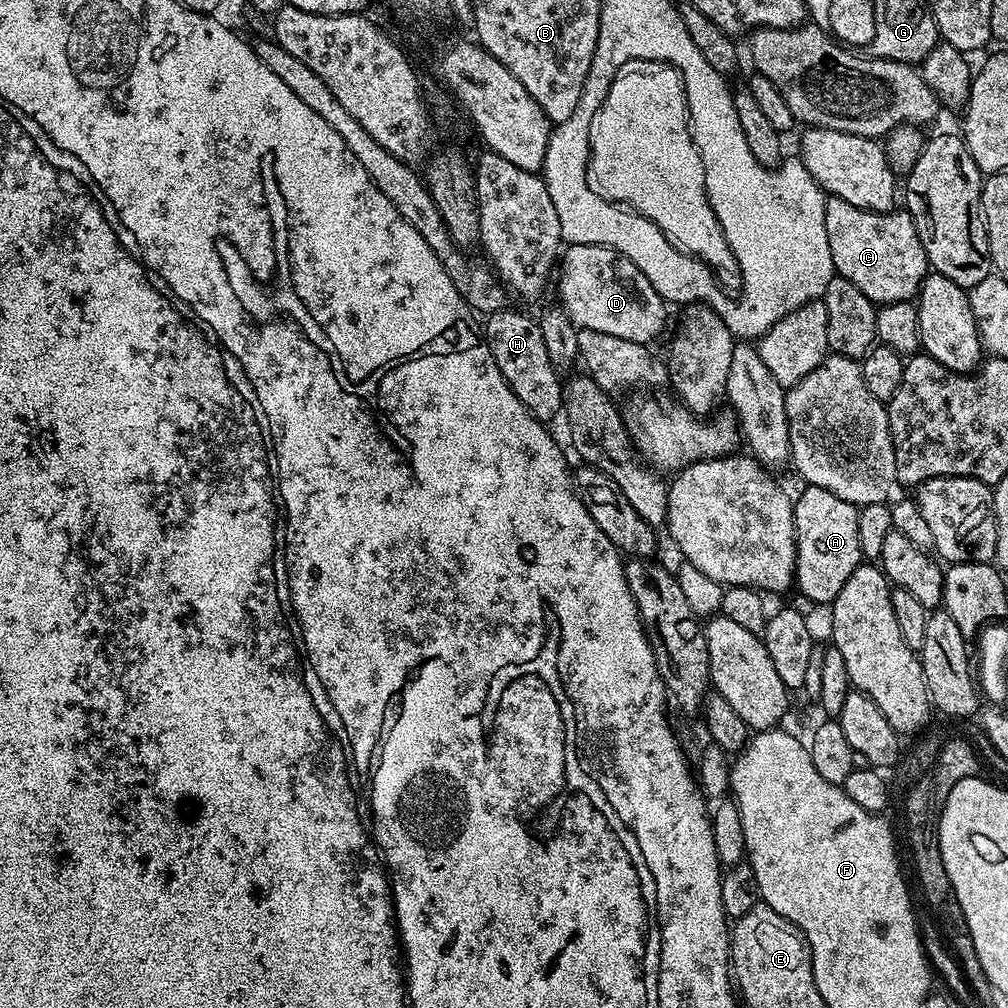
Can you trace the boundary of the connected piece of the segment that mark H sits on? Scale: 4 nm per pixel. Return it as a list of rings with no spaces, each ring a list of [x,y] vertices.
[[[505,306],[498,312],[487,313],[482,324],[482,335],[488,341],[490,354],[494,354],[494,362],[498,370],[502,370],[502,378],[514,390],[518,402],[530,410],[535,420],[549,422],[561,415],[564,407],[562,380],[559,380],[557,368],[550,362],[550,354],[546,354],[546,342],[542,338],[542,330],[535,319],[532,320],[524,312],[515,312],[511,306]]]

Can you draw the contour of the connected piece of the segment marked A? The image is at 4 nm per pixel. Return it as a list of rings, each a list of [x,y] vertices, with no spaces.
[[[813,488],[803,489],[805,492],[794,500],[794,530],[796,531],[796,578],[795,587],[808,600],[816,604],[831,605],[838,598],[838,590],[846,586],[846,578],[854,574],[854,570],[862,563],[860,547],[858,546],[858,514],[857,505],[838,498],[838,494],[830,494],[830,490]]]

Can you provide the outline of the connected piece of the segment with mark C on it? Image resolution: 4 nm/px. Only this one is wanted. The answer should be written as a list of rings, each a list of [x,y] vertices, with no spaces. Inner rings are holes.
[[[837,196],[825,199],[824,205],[826,242],[830,242],[836,272],[854,282],[877,306],[912,300],[930,271],[912,215],[907,210],[867,212]]]

